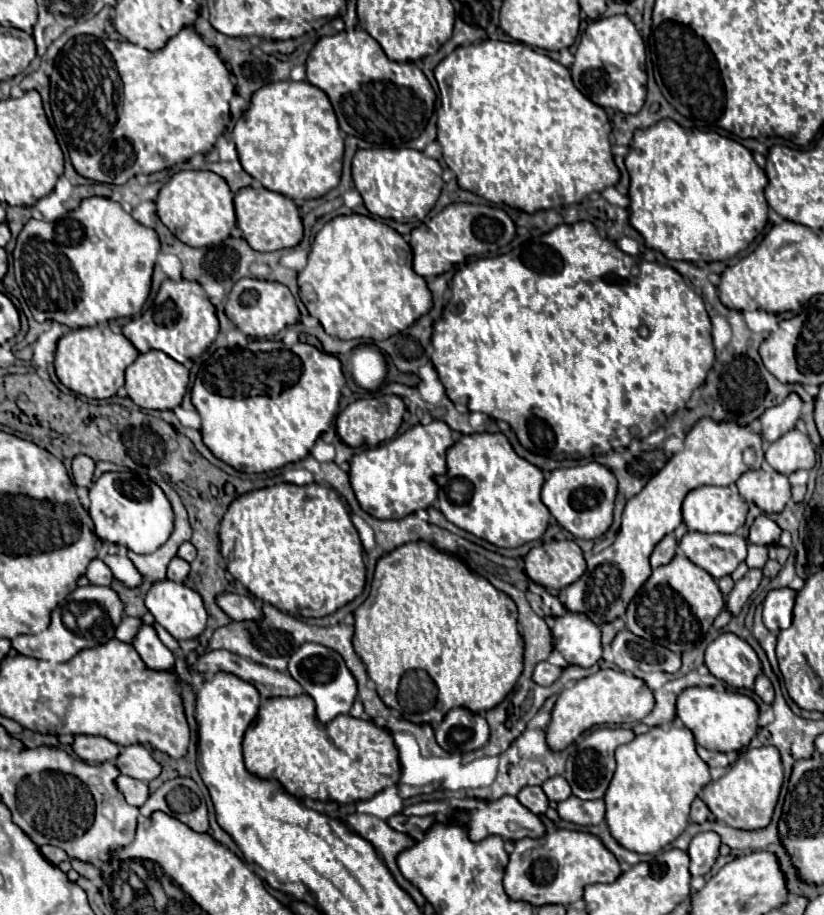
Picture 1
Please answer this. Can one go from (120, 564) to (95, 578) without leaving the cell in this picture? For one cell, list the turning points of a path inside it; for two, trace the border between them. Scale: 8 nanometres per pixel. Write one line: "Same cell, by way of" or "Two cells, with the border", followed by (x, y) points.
Two cells, with the border (100, 557), (102, 558), (102, 561), (104, 561), (104, 563), (108, 565), (108, 567), (112, 570), (113, 576), (115, 578)

